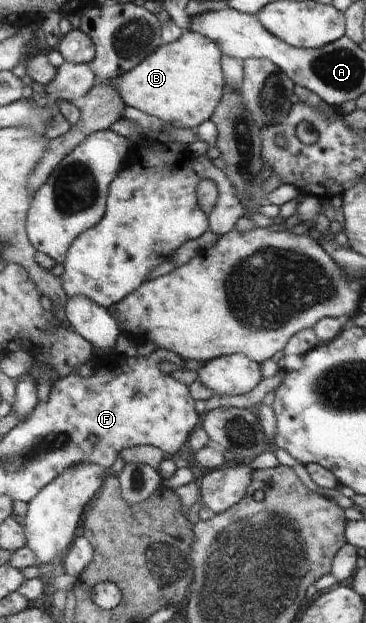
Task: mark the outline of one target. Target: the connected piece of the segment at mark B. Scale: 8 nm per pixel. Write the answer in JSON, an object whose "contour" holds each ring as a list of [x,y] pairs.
{"contour":[[[188,30],[178,40],[160,45],[140,64],[104,84],[110,85],[128,106],[151,114],[168,125],[194,128],[212,118],[225,94],[222,55],[214,41]]]}

